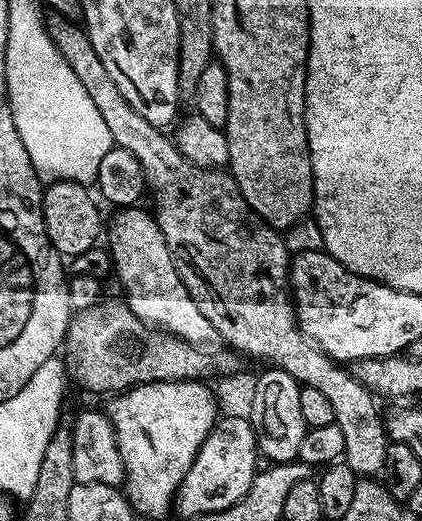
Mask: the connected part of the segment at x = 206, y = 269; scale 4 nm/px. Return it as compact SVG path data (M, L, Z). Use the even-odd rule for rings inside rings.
M53 17L53 20L50 18L47 26L51 41L55 41L67 65L75 69L75 77L79 77L83 89L91 93L91 101L95 101L103 121L107 121L107 129L111 132L114 144L127 149L127 153L134 155L139 160L139 165L143 165L145 186L151 195L153 191L153 203L157 206L155 218L159 229L167 241L174 261L177 262L183 285L187 285L187 293L191 293L203 317L211 321L214 332L218 336L222 335L234 352L263 359L270 368L285 371L292 379L297 380L298 384L320 389L330 399L331 409L335 409L336 423L343 433L343 462L359 477L384 476L387 449L391 440L385 431L384 418L380 414L377 416L377 407L373 404L375 396L358 379L354 379L338 360L332 359L323 348L318 347L301 332L301 326L297 324L297 309L293 305L289 288L291 256L285 248L282 232L263 222L251 210L243 193L239 193L239 185L228 170L196 167L194 163L188 163L177 152L174 140L170 136L168 139L162 128L151 125L151 121L139 117L139 113L135 113L135 109L127 105L127 97L119 93L119 85L115 85L111 73L107 73L103 61L99 61L99 53L95 53L95 45L91 45L84 26L64 17Z

